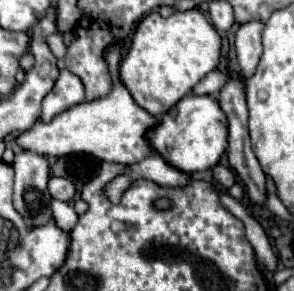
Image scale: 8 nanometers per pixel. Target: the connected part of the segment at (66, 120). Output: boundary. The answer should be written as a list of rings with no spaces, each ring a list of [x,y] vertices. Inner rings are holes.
[[[111,46],[107,50],[107,62],[113,74],[113,88],[109,92],[109,96],[93,100],[93,102],[81,102],[75,108],[69,108],[67,112],[61,112],[59,116],[55,116],[55,120],[51,120],[49,124],[43,124],[41,120],[27,130],[25,134],[21,134],[17,138],[19,146],[23,146],[25,150],[31,150],[35,154],[43,154],[43,156],[67,156],[67,154],[91,154],[103,162],[117,162],[117,164],[137,164],[147,156],[157,154],[151,144],[145,140],[145,134],[159,124],[159,120],[149,114],[147,110],[143,110],[141,106],[137,106],[137,102],[131,98],[129,90],[121,84],[117,68],[119,68],[119,60],[121,60],[121,48],[119,46]]]

